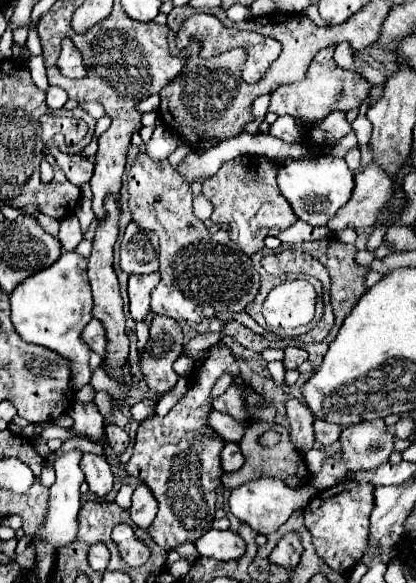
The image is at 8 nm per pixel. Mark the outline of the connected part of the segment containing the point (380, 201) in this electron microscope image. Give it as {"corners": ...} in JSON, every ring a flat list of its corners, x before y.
{"corners":[[368,164,364,172,354,176,354,190,350,200,328,222,332,232,342,228,366,228,374,226,380,208,388,202,392,192,392,180,386,172,380,172,378,164]]}

